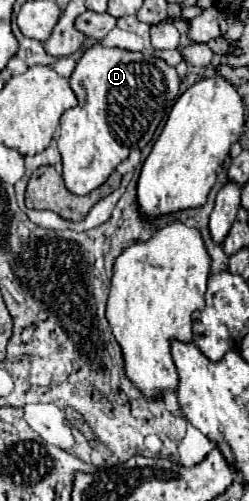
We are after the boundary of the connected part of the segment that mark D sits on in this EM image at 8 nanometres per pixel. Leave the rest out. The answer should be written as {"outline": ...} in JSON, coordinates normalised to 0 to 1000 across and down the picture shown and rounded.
{"outline":[[[382,88],[382,96],[357,96],[317,116],[277,160],[317,208],[245,232],[245,267],[229,291],[253,315],[253,359],[269,379],[333,391],[422,367],[470,327],[494,323],[526,299],[566,299],[598,287],[647,240],[679,232],[687,208],[703,208],[703,196],[719,188],[727,160],[703,136],[671,132],[647,116],[478,96],[422,96],[406,88]]]}

